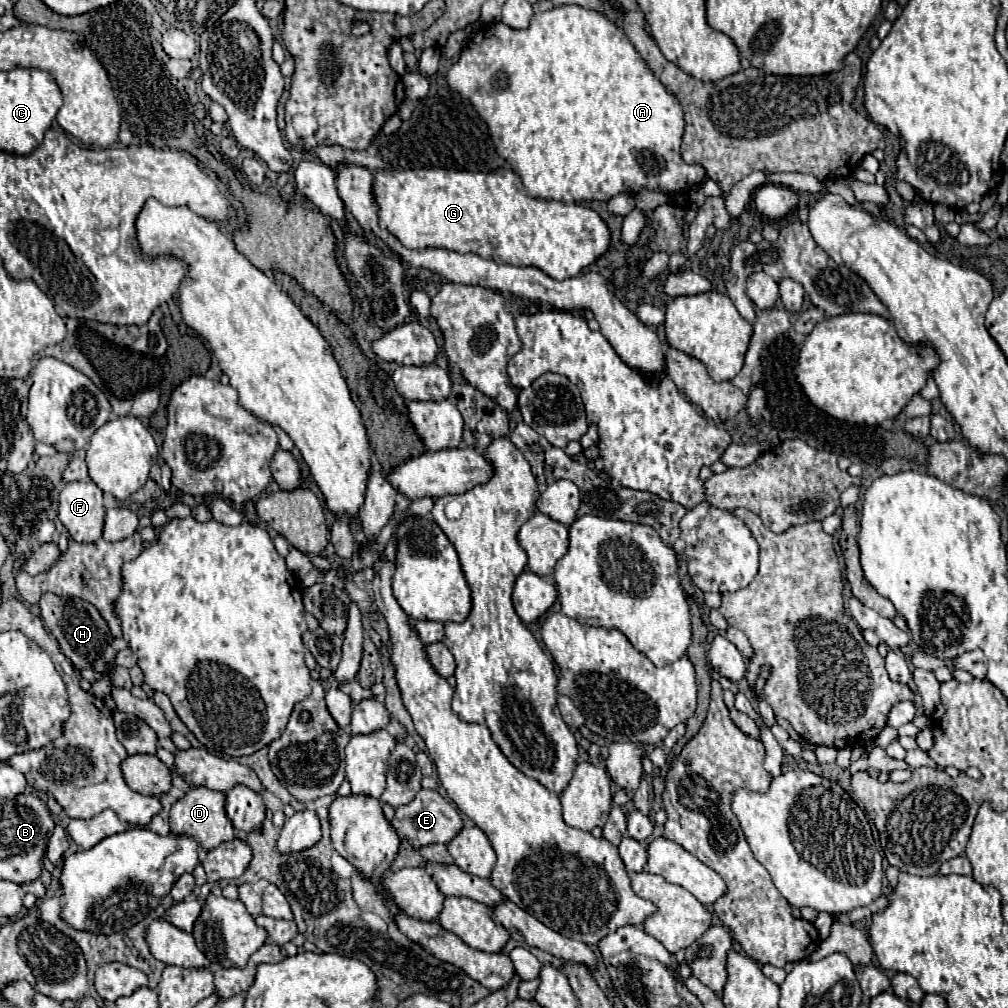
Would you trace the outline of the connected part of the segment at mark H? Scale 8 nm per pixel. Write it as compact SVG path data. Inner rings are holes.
M46 592L46 594L42 594L38 604L40 604L40 616L46 622L46 626L50 628L50 632L56 636L64 656L68 656L78 670L92 668L96 674L100 674L100 678L94 680L90 692L96 698L104 698L110 692L108 674L110 674L110 670L114 666L114 658L116 658L116 650L112 648L114 636L110 634L108 622L100 616L100 612L88 600L82 600L82 598L60 598L52 592Z

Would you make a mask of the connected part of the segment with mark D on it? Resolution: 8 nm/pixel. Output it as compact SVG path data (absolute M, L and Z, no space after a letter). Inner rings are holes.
M192 788L182 800L178 800L170 810L170 830L174 836L192 836L204 852L214 850L226 840L234 838L234 826L224 810L226 796L222 792L214 792L208 788Z

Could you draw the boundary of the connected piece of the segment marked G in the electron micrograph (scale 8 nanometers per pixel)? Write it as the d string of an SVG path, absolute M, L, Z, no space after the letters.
M376 170L374 196L384 224L406 248L474 252L498 264L534 266L554 280L578 276L610 248L608 224L592 208L530 198L512 170Z

